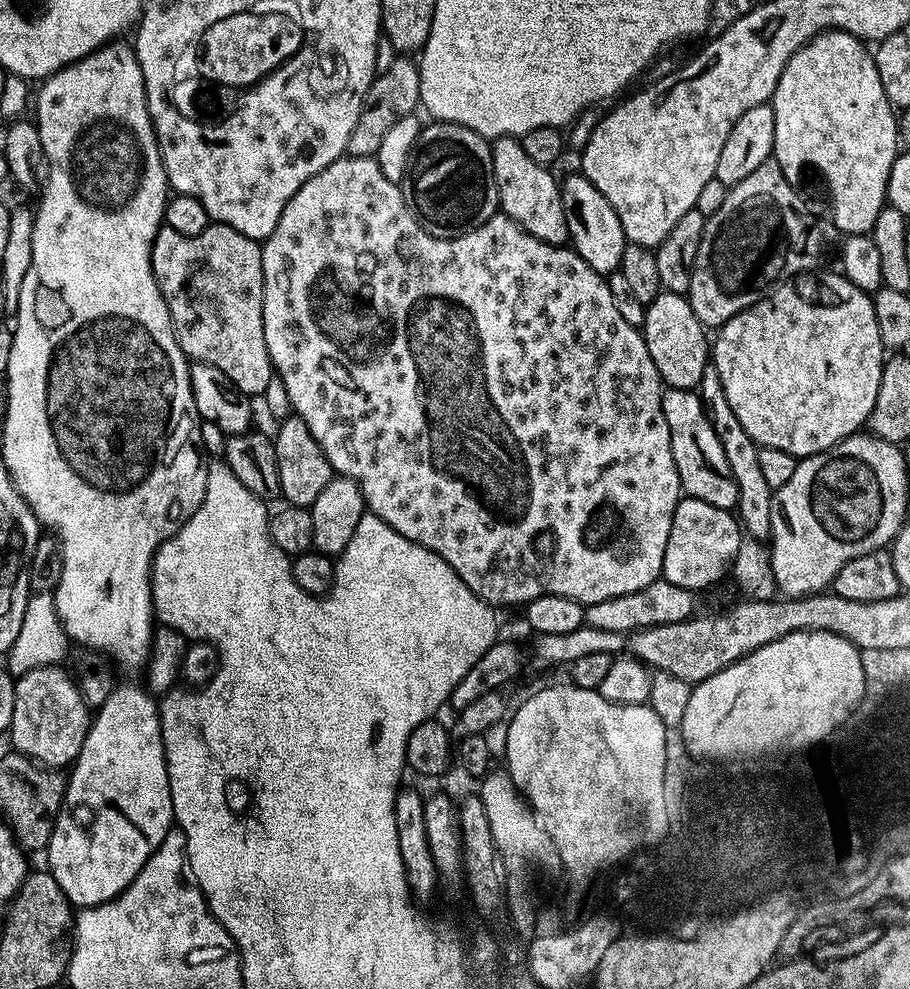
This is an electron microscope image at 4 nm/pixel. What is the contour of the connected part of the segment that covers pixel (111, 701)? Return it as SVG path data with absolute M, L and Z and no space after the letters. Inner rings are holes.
M117 683L106 702L95 709L86 742L82 742L82 750L67 773L64 801L46 849L47 871L51 872L54 882L62 886L66 898L77 909L105 904L107 900L123 894L130 882L134 882L142 866L146 866L150 854L162 846L173 826L170 778L157 701L147 687Z

